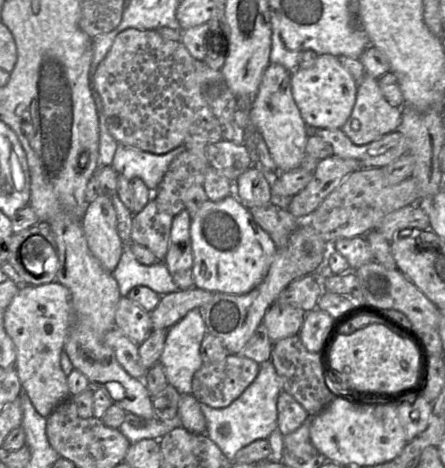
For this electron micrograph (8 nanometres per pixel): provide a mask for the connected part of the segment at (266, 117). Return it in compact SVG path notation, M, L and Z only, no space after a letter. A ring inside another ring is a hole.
M270 63L265 69L257 95L247 110L236 109L234 120L241 128L252 126L263 136L270 154L279 171L286 172L300 167L306 155L308 126L301 117L293 99L291 90L291 74L279 64Z

